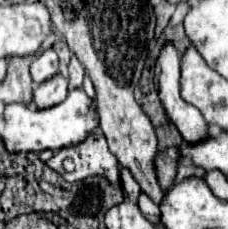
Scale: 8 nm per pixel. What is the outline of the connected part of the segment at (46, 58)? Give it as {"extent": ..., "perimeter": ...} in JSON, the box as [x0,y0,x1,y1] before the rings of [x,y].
{"extent":[31,48,59,82],"perimeter":[[[53,48],[41,52],[31,62],[31,78],[35,82],[43,82],[43,80],[47,80],[49,76],[53,76],[57,72],[59,72],[59,60],[57,60],[57,54],[55,54]]]}

